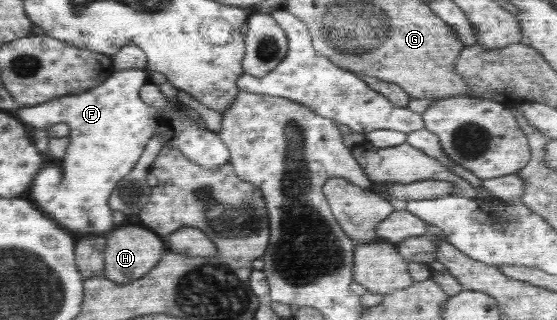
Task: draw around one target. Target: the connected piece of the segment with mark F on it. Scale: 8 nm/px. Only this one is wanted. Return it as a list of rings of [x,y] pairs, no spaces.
[[[147,68],[123,69],[114,71],[99,86],[81,94],[65,95],[37,104],[37,106],[19,107],[18,118],[31,127],[48,129],[54,124],[65,123],[70,129],[69,148],[59,164],[45,166],[37,173],[29,190],[31,200],[39,210],[49,218],[55,218],[61,228],[65,228],[75,239],[81,236],[99,236],[108,234],[115,228],[113,212],[107,206],[109,194],[121,180],[133,169],[144,152],[145,146],[156,135],[165,147],[176,148],[189,162],[195,162],[203,168],[217,170],[230,163],[230,151],[223,140],[213,130],[201,130],[191,123],[184,112],[158,112],[150,108],[138,96],[139,88],[150,81]]]

